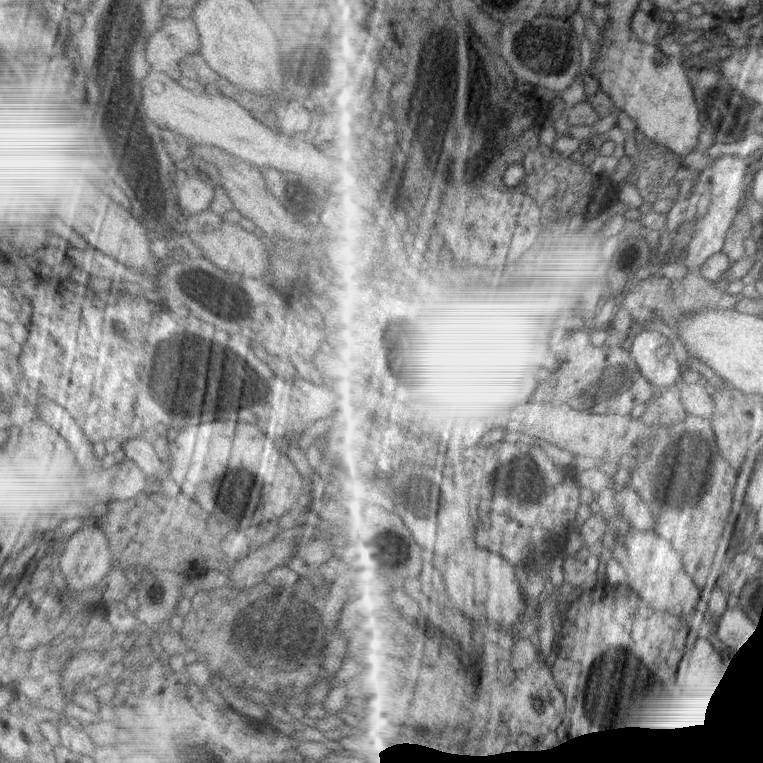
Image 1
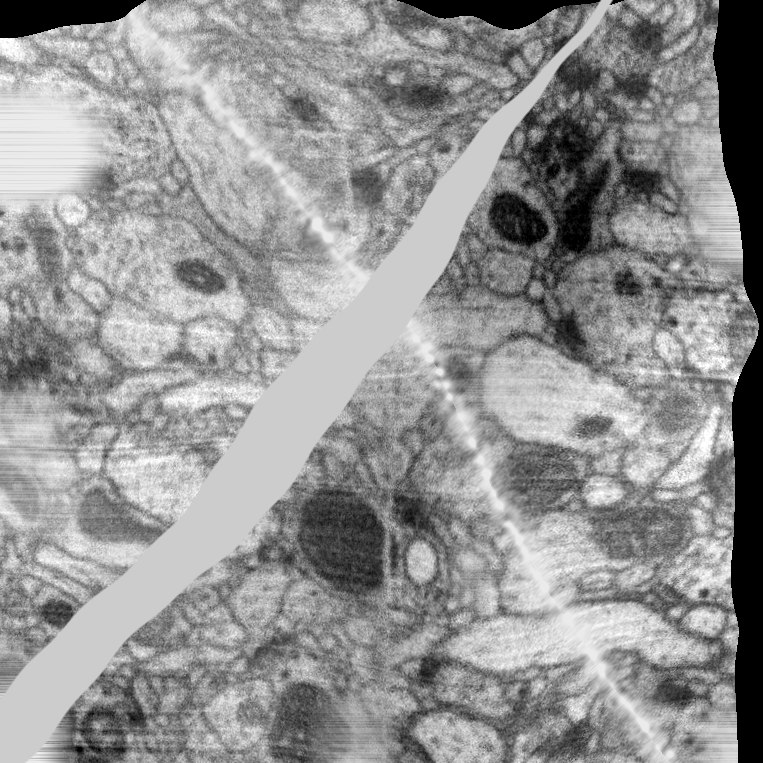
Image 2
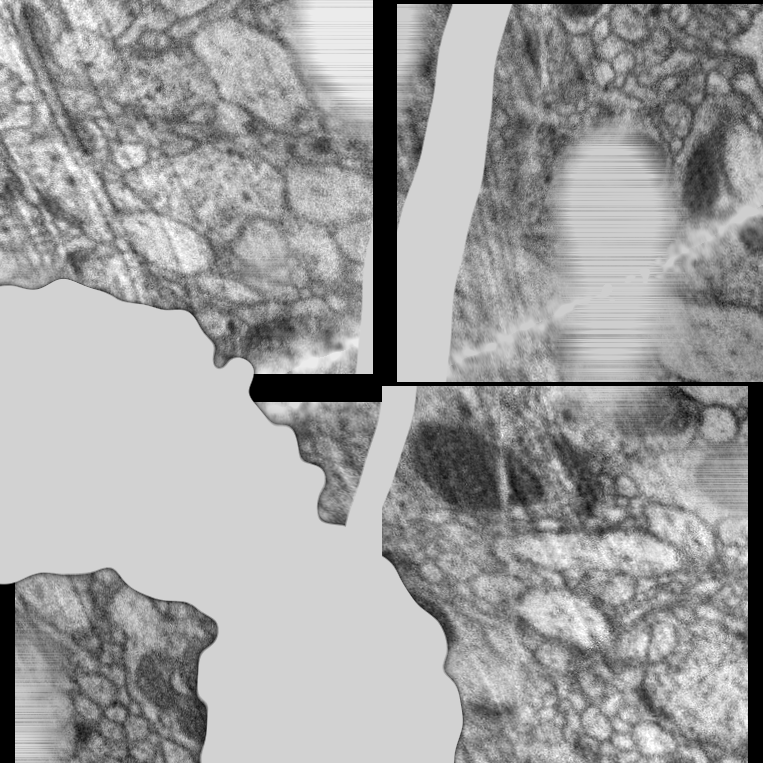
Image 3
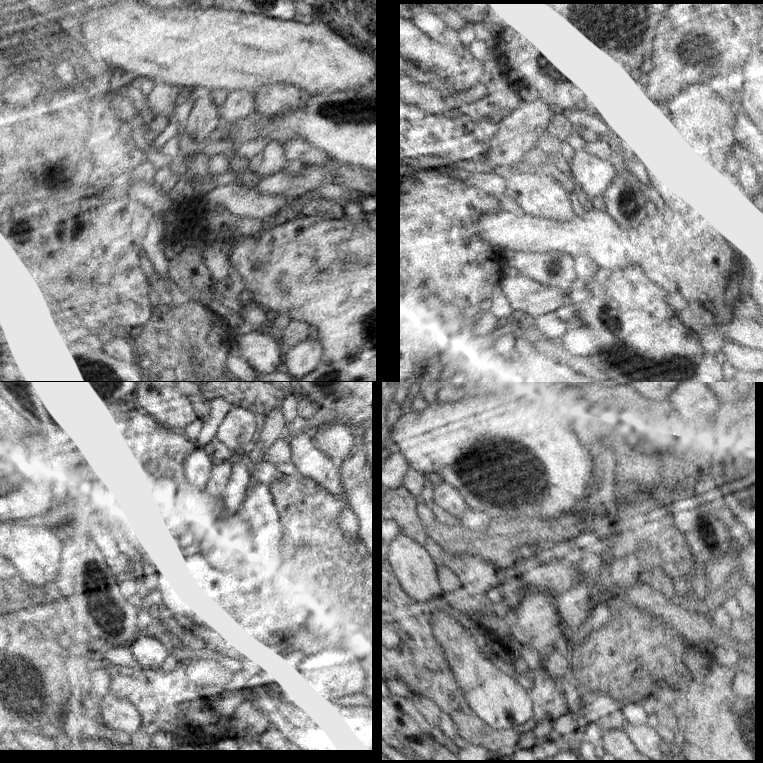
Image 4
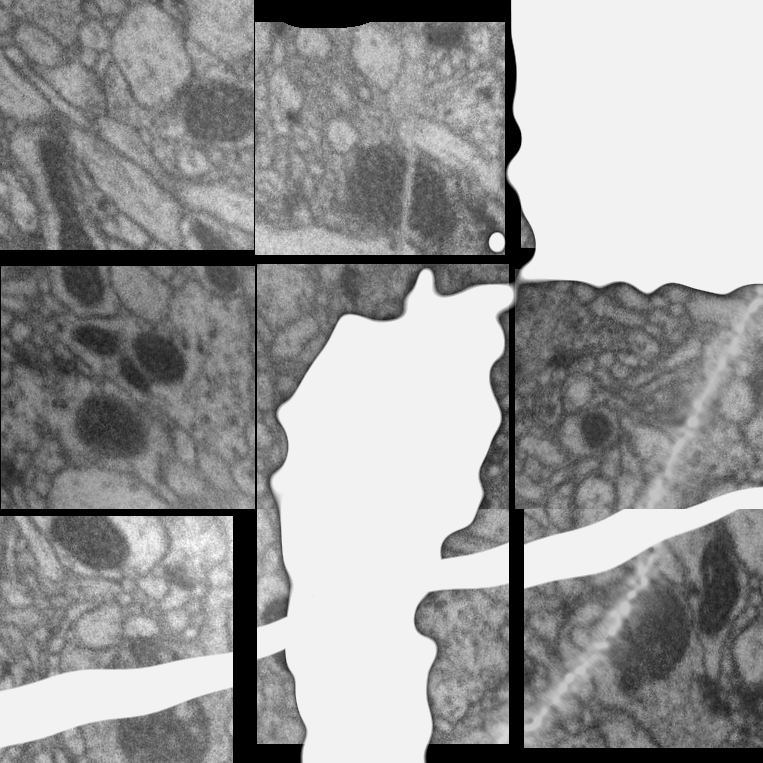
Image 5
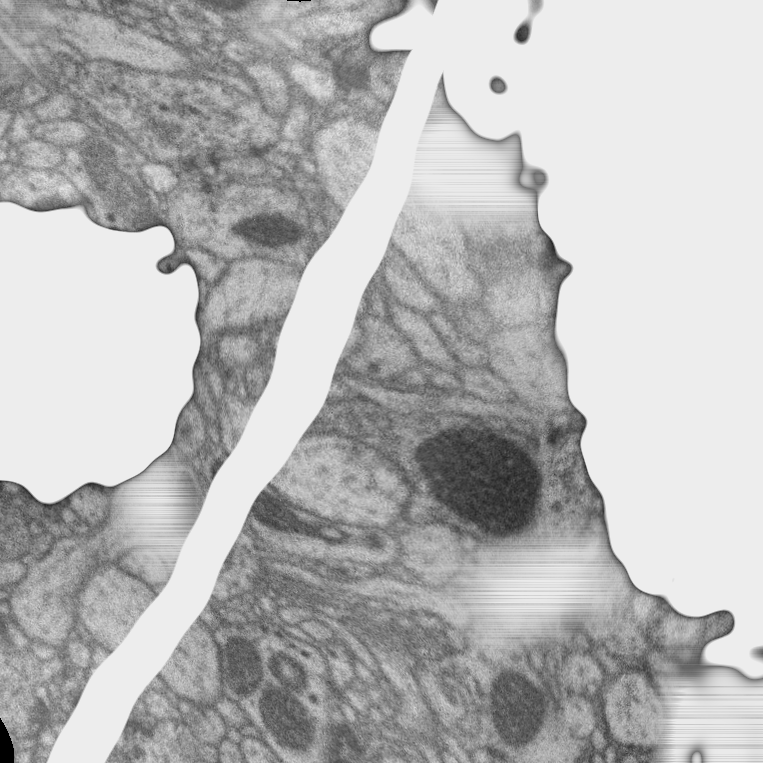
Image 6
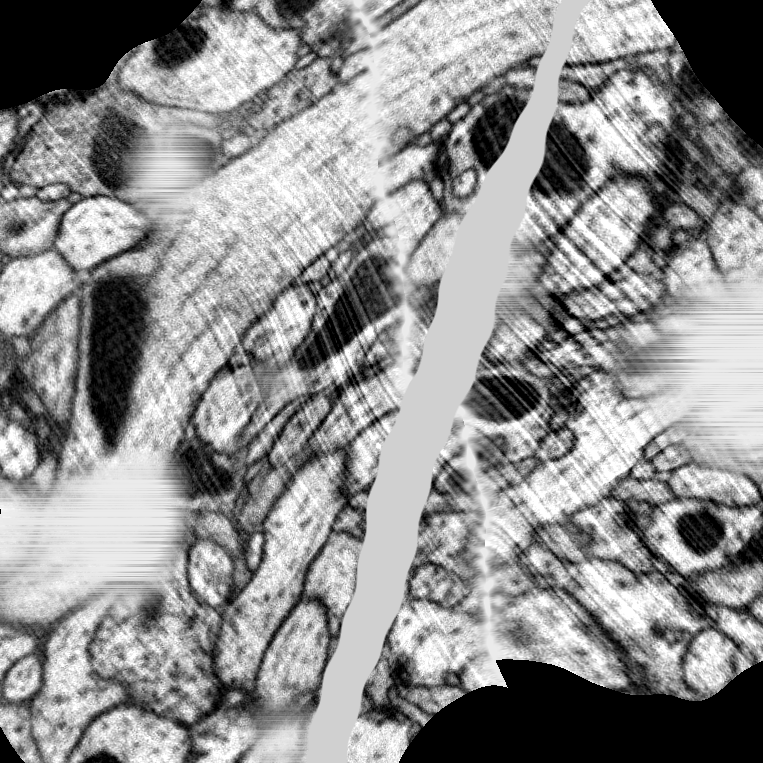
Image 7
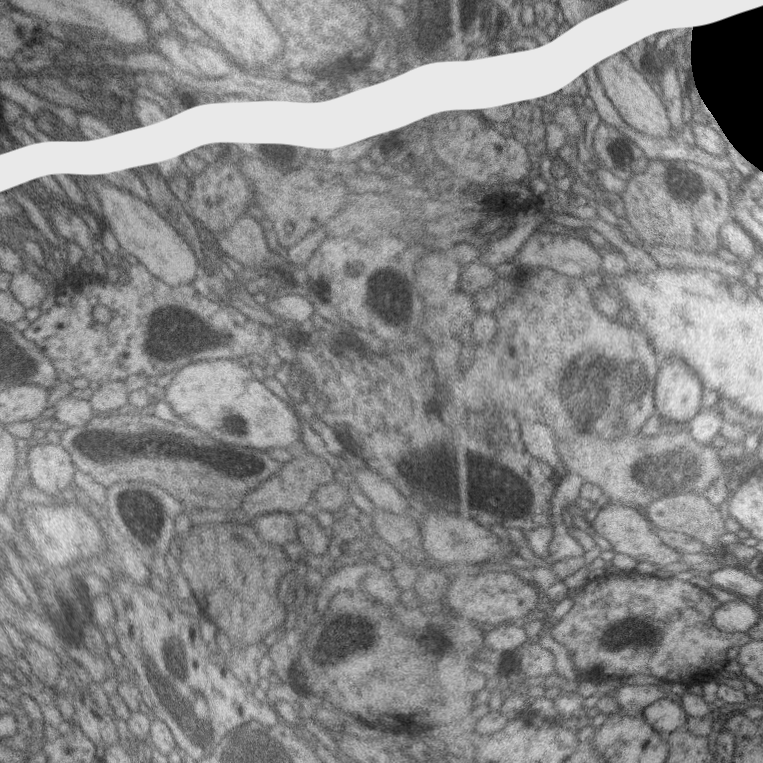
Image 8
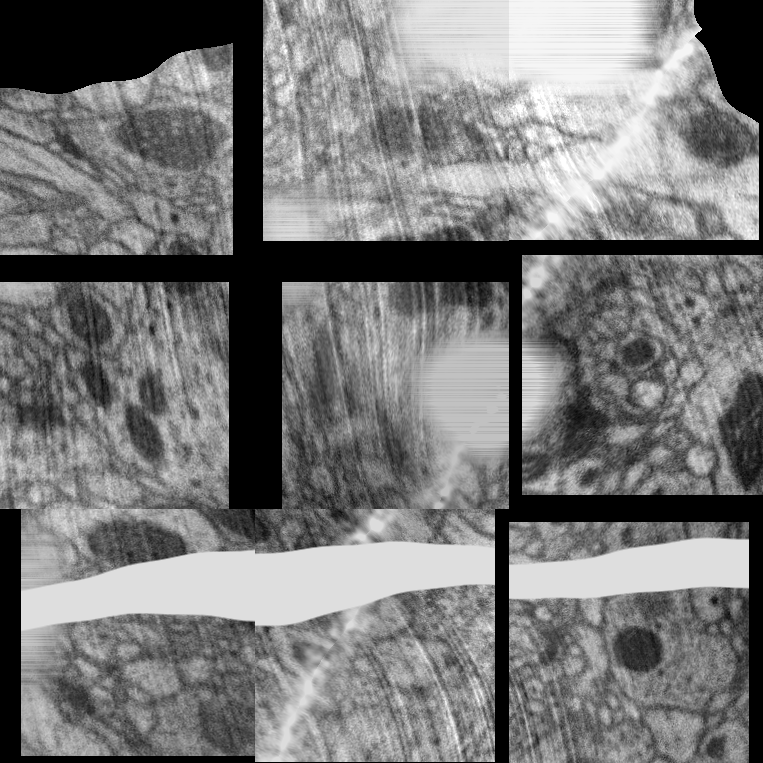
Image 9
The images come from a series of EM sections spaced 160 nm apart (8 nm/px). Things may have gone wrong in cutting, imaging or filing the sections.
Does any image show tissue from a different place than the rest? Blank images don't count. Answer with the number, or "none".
7

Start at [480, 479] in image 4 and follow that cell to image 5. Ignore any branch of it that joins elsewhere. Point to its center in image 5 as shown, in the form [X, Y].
[101, 527]

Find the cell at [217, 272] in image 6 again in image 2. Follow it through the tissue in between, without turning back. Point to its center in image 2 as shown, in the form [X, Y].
[94, 293]

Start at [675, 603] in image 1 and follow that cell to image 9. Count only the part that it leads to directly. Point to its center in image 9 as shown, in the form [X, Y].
[676, 733]

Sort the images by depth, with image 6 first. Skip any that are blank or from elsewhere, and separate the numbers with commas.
6, 2, 3, 8, 1, 5, 9, 4

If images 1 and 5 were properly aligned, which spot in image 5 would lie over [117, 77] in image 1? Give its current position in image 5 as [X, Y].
[56, 115]

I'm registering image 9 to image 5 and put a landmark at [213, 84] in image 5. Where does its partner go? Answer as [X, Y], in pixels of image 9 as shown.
[197, 111]

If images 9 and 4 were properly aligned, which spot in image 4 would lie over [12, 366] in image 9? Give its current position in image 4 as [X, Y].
[471, 292]

